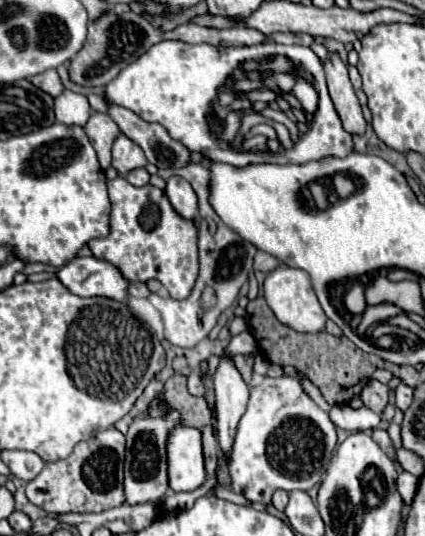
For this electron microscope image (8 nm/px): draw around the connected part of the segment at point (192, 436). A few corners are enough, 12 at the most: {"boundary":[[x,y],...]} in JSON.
{"boundary":[[176,426],[168,438],[174,492],[204,484],[202,434]]}

